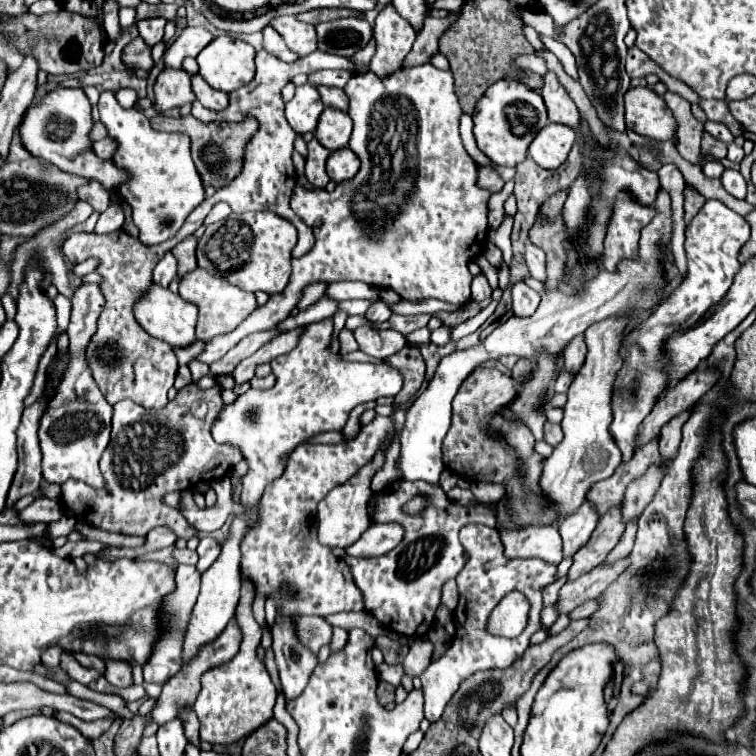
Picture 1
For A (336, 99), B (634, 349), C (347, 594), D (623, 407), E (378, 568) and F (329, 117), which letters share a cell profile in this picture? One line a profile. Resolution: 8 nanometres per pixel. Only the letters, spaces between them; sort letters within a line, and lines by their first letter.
A
B D
C
E
F

